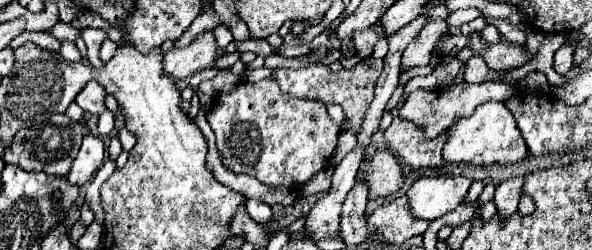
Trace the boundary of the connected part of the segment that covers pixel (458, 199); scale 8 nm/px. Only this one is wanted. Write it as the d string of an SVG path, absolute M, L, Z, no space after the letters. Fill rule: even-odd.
M440 175L420 177L406 193L414 217L434 221L454 211L464 199L472 185L472 179L462 175Z

